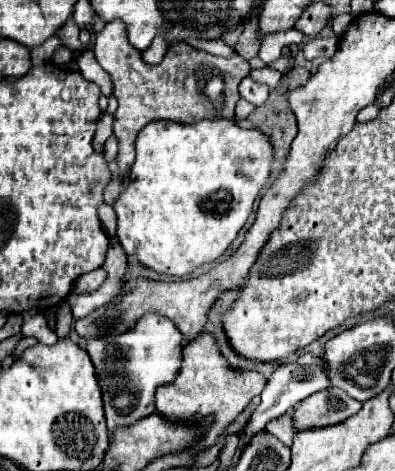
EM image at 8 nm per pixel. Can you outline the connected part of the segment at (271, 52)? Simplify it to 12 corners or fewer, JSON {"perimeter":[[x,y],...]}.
{"perimeter":[[298,29],[266,35],[258,57],[266,65],[280,57],[284,45],[300,45]]}

